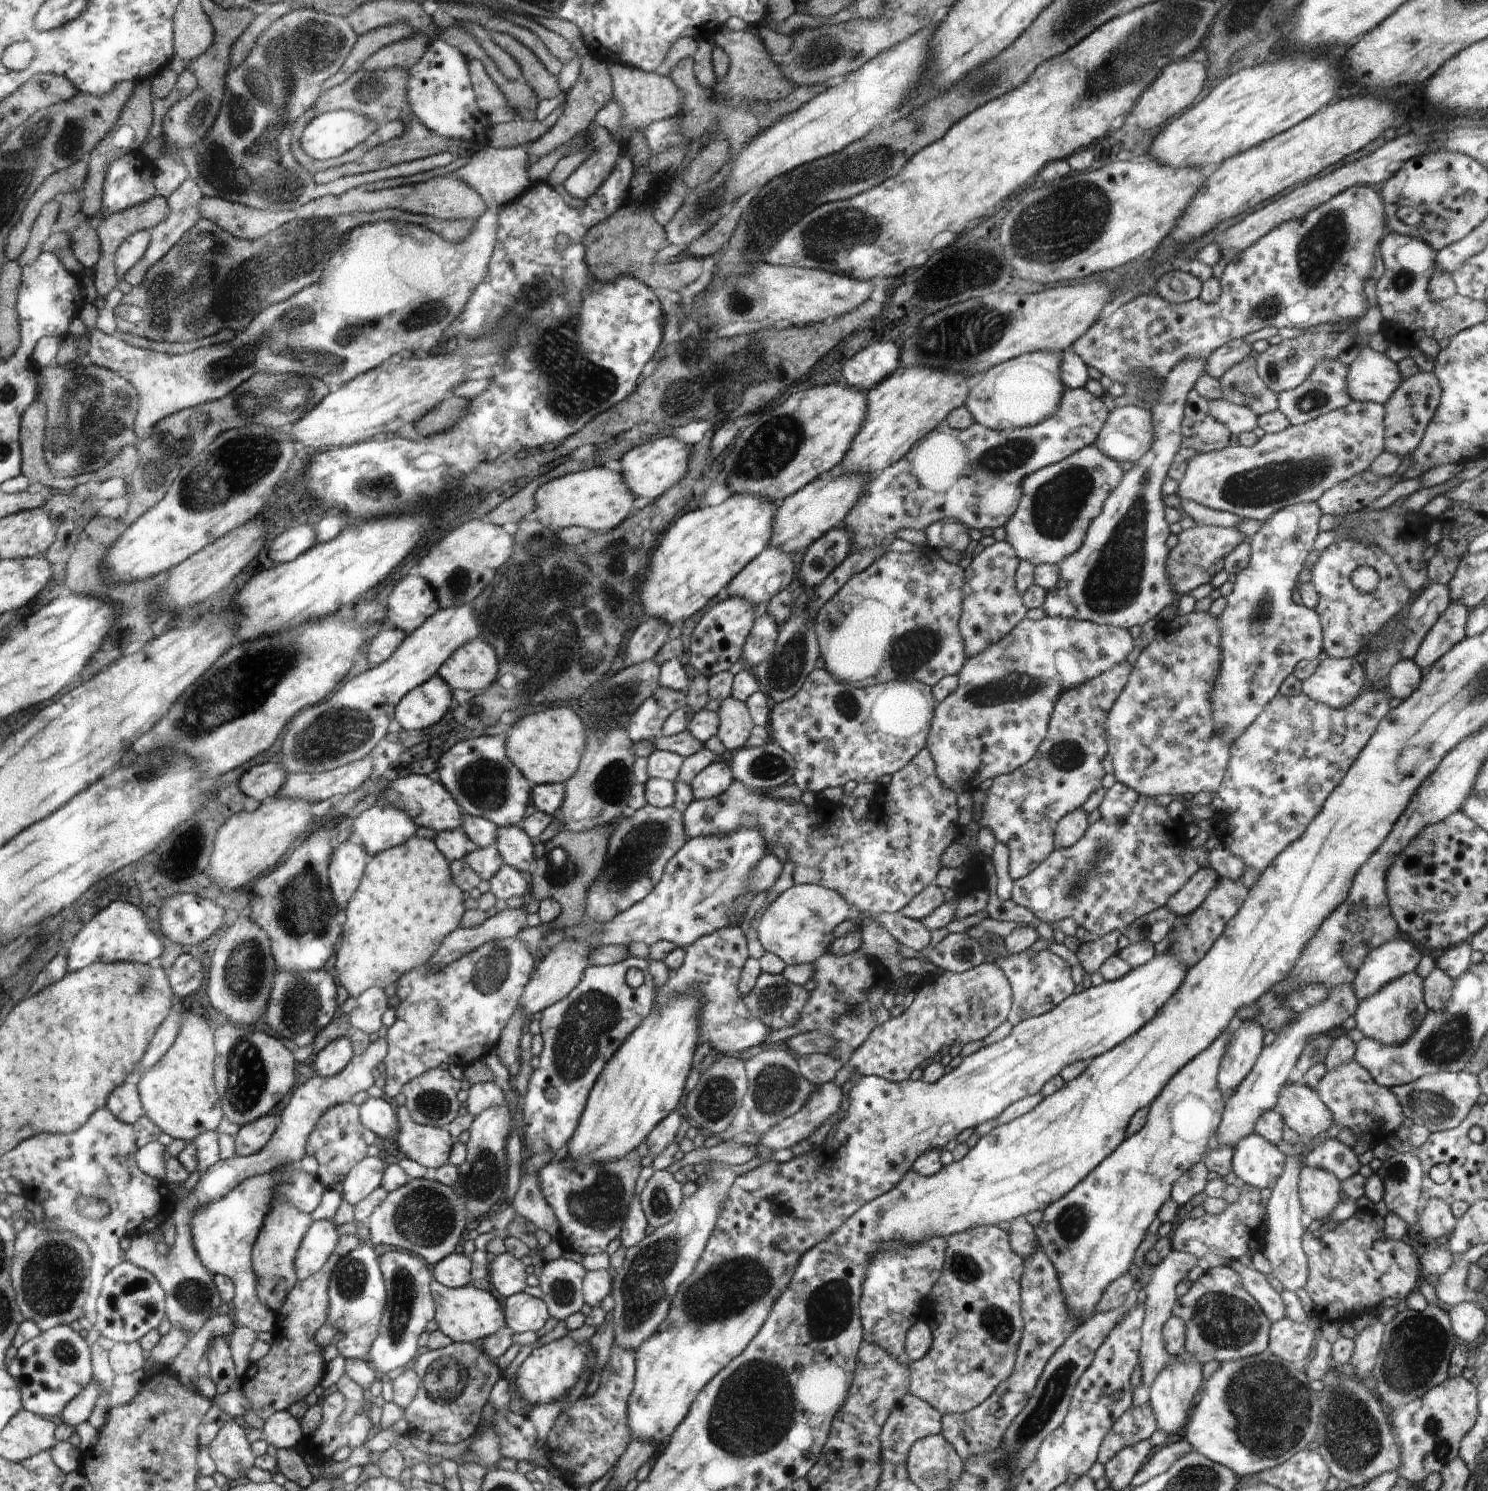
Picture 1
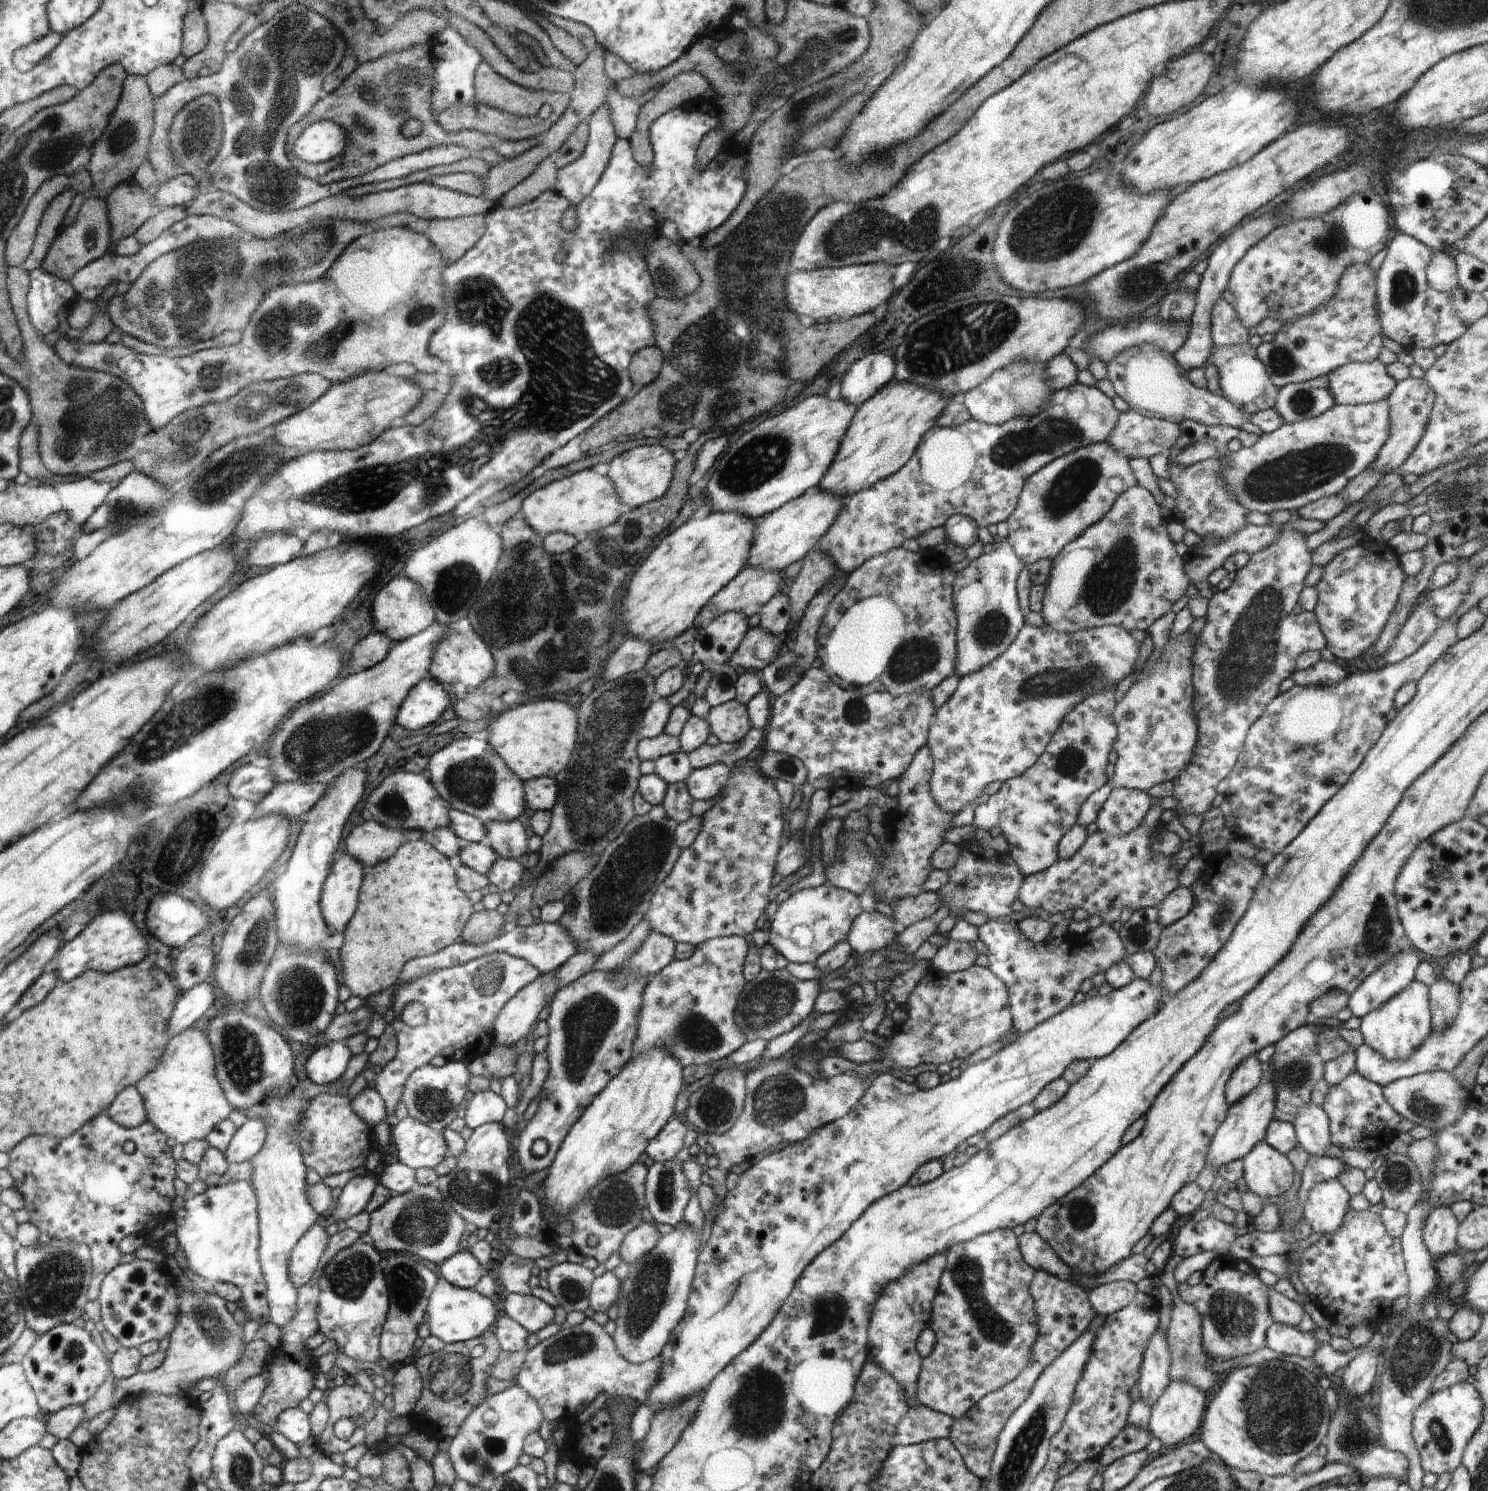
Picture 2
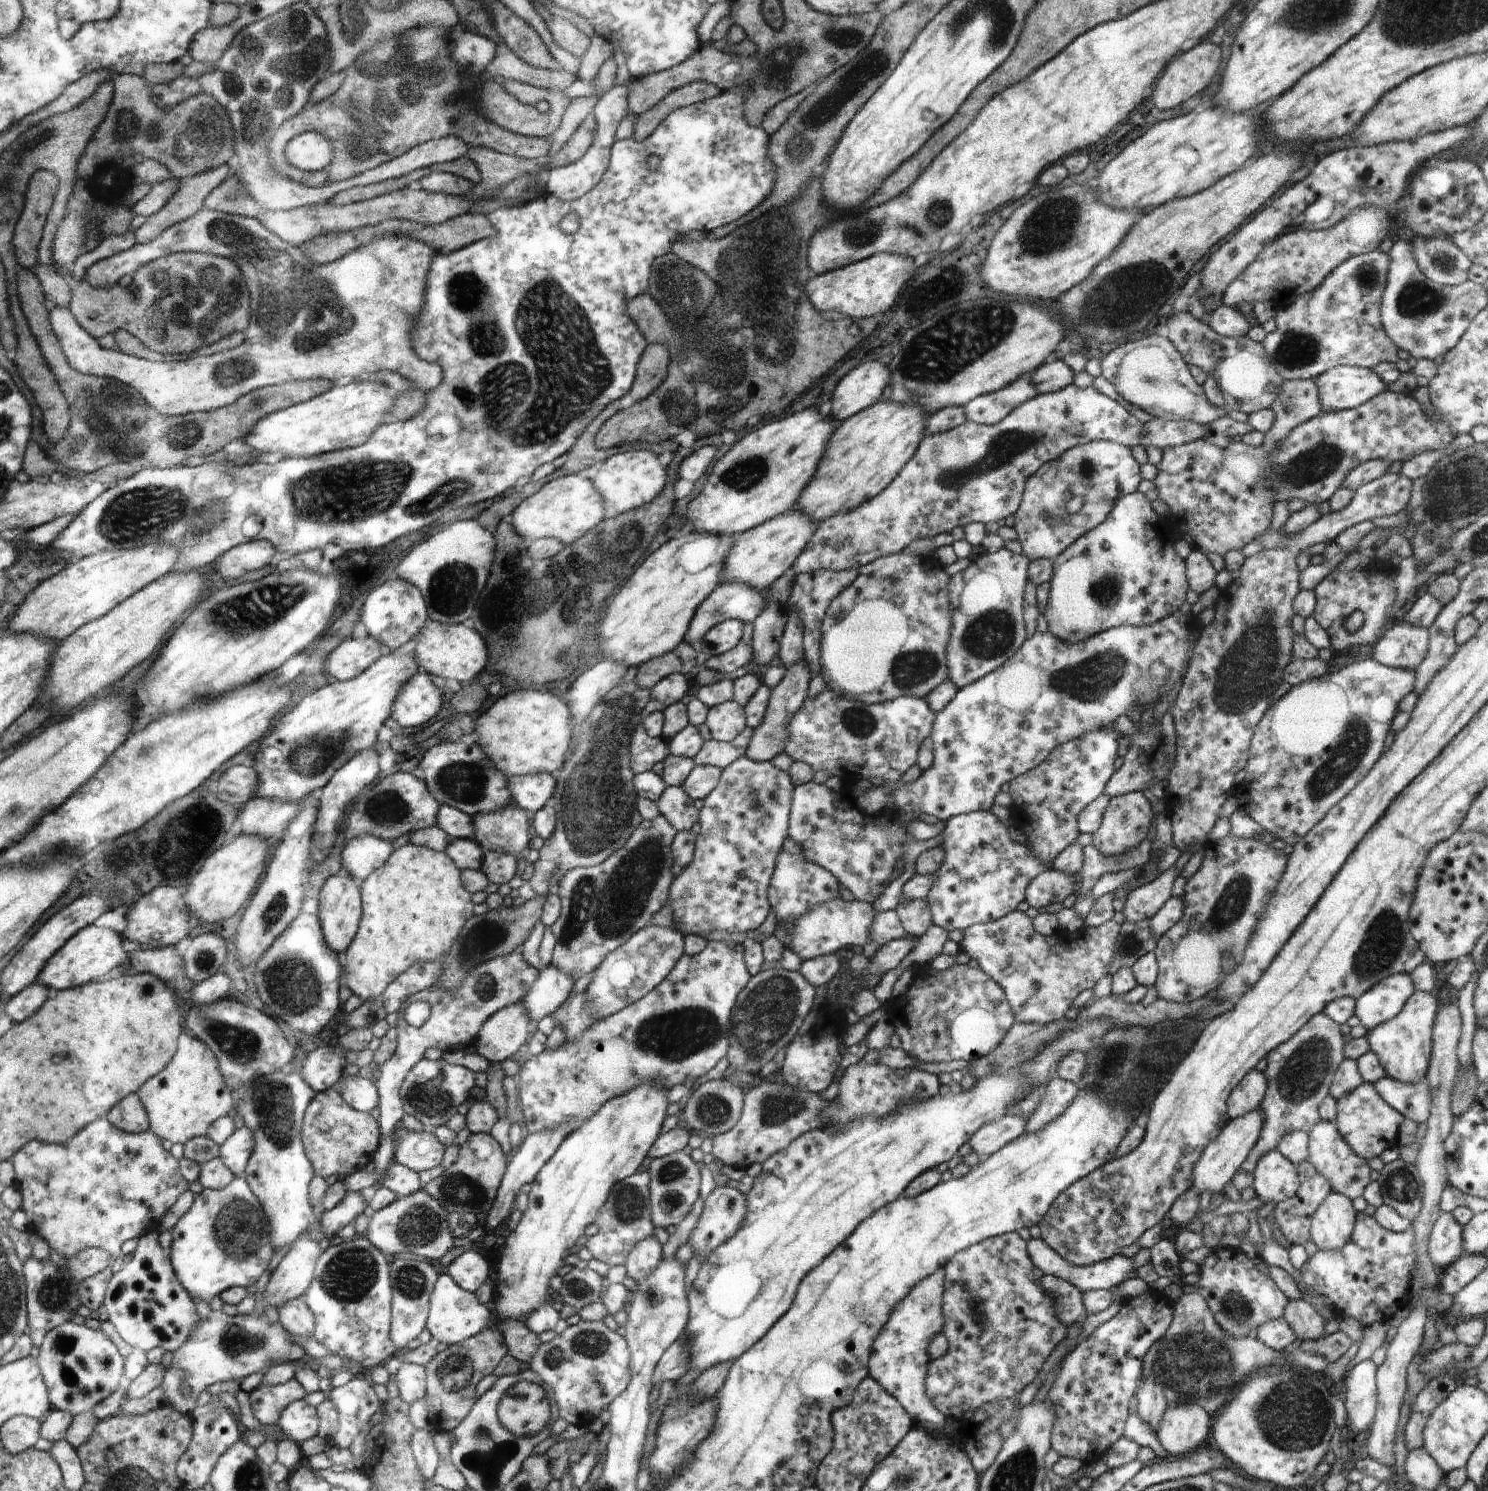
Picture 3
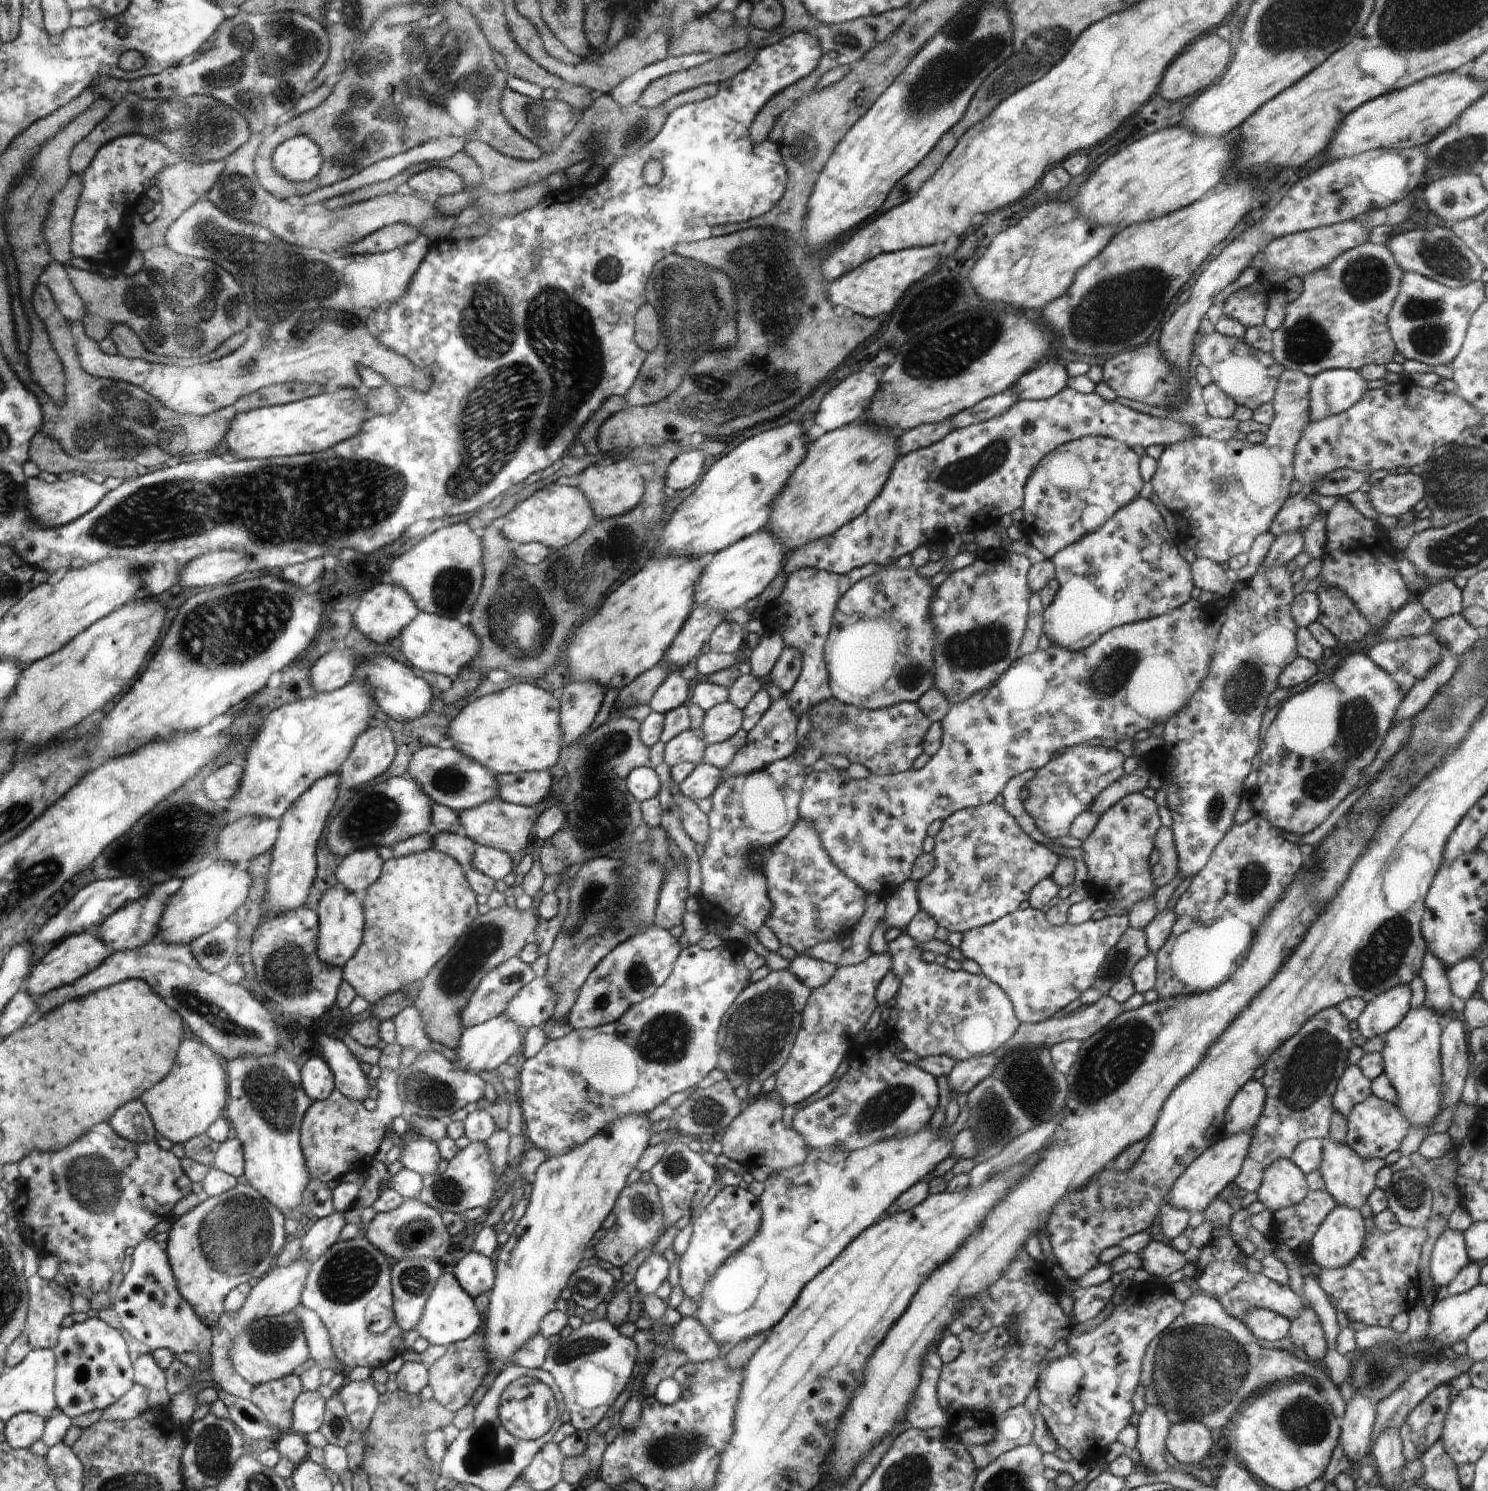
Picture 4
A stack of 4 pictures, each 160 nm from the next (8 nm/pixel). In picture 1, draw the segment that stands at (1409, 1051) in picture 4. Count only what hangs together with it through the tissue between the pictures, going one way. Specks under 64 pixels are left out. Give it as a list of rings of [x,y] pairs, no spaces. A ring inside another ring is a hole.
[[[1416,972],[1408,973],[1380,989],[1373,997],[1358,1002],[1355,1020],[1360,1032],[1369,1039],[1386,1046],[1401,1045],[1406,1042],[1421,1025],[1429,1008],[1426,1006],[1423,978]]]

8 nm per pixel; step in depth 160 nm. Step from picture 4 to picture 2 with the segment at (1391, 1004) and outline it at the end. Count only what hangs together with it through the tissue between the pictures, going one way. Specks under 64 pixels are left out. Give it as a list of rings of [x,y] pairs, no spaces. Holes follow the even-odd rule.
[[[1415,951],[1396,955],[1370,976],[1349,995],[1347,1006],[1358,1018],[1378,1010],[1391,998],[1400,994],[1415,980],[1415,972],[1422,959]]]

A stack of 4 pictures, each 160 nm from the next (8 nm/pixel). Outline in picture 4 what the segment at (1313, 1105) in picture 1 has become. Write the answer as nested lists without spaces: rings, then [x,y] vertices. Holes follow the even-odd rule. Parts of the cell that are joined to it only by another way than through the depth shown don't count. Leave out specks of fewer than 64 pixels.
[[[1326,1138],[1319,1172],[1325,1182],[1324,1190],[1334,1198],[1338,1205],[1359,1210],[1367,1202],[1370,1193],[1376,1188],[1376,1183],[1374,1183],[1376,1173],[1380,1168],[1387,1165],[1385,1159],[1363,1159],[1348,1145],[1335,1143],[1330,1138]]]

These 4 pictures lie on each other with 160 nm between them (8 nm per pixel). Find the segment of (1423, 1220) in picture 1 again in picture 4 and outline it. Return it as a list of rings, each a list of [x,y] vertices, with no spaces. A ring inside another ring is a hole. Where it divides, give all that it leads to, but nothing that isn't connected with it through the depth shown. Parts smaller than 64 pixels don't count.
[[[1446,1228],[1434,1246],[1429,1264],[1435,1286],[1448,1286],[1470,1262],[1463,1234]]]

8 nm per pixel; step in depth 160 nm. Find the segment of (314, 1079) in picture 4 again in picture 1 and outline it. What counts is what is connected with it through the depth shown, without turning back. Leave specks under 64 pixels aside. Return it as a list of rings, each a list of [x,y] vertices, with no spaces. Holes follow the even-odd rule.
[[[340,1037],[329,1042],[322,1050],[316,1052],[313,1060],[313,1070],[322,1078],[333,1077],[350,1064],[354,1059],[352,1040],[349,1037]]]

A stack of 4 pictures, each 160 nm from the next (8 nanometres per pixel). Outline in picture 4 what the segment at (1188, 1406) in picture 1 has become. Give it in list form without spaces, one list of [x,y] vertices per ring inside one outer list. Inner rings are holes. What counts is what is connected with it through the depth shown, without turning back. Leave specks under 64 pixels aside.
[[[1187,1420],[1171,1424],[1166,1439],[1167,1451],[1180,1464],[1198,1464],[1212,1448],[1210,1430],[1201,1422]]]

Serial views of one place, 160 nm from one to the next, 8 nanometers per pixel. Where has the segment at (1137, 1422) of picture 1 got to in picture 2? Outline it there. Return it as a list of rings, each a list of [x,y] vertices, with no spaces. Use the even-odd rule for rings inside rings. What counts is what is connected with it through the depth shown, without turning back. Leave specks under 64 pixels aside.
[[[1127,1424],[1116,1438],[1113,1438],[1102,1450],[1098,1458],[1101,1466],[1107,1467],[1115,1460],[1130,1453],[1140,1452],[1146,1448],[1152,1436],[1149,1428],[1146,1429]]]

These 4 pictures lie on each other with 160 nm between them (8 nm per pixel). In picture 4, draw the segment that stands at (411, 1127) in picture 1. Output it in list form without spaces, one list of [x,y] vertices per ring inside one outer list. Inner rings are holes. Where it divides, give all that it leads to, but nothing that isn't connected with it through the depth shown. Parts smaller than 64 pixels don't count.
[[[424,1137],[412,1140],[402,1146],[401,1160],[404,1167],[419,1175],[433,1175],[441,1161],[441,1151],[437,1143]]]

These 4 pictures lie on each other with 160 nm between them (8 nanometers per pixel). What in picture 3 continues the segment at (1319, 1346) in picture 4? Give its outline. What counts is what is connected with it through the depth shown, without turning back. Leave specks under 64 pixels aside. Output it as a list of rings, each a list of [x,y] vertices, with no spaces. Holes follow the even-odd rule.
[[[1304,1299],[1288,1300],[1282,1317],[1290,1325],[1295,1338],[1302,1341],[1311,1341],[1324,1336],[1326,1321],[1314,1309],[1312,1303]]]

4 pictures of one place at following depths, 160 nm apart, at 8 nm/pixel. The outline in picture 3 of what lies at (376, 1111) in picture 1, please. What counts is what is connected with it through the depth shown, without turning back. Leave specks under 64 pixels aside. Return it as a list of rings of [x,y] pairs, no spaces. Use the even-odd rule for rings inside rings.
[[[351,1076],[338,1082],[338,1089],[351,1107],[362,1112],[369,1113],[377,1107],[379,1094],[373,1079],[360,1076]]]

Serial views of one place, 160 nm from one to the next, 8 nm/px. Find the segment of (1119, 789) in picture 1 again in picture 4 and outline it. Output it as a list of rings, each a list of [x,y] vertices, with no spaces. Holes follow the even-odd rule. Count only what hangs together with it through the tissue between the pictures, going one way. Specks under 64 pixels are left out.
[[[1135,792],[1121,798],[1100,816],[1098,824],[1088,838],[1082,841],[1080,850],[1087,868],[1086,882],[1100,888],[1098,899],[1106,900],[1112,908],[1130,910],[1139,902],[1155,896],[1158,887],[1152,880],[1148,861],[1155,849],[1155,838],[1161,827],[1160,807],[1154,799]]]

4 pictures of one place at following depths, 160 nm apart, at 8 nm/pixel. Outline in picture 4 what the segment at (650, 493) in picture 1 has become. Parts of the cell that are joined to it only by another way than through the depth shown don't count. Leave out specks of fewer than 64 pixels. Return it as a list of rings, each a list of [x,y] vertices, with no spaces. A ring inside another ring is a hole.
[[[626,457],[611,461],[607,466],[601,463],[589,464],[579,474],[579,480],[578,490],[585,495],[596,519],[625,515],[636,505],[640,505],[644,496],[644,478],[636,468],[636,460],[632,462]]]

